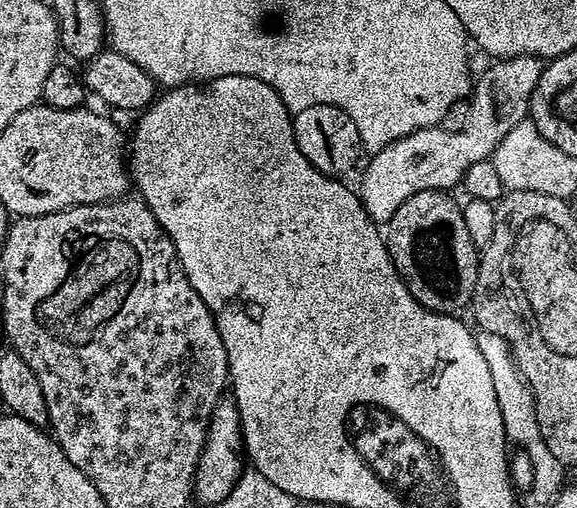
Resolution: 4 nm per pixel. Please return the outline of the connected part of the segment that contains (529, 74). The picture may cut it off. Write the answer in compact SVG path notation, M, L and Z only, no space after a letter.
M532 54L504 58L489 63L482 79L472 86L468 124L460 132L448 132L441 125L413 130L408 136L369 155L370 163L362 174L360 197L375 224L389 222L392 212L416 192L453 191L472 164L487 161L506 133L528 118L530 97L544 69L543 59Z

